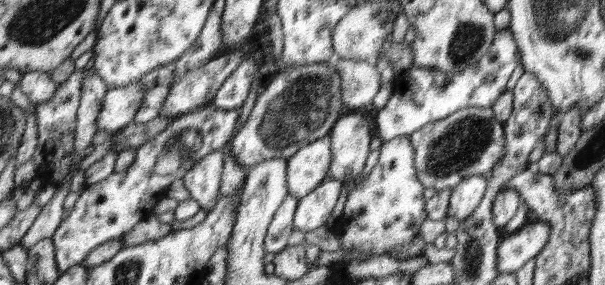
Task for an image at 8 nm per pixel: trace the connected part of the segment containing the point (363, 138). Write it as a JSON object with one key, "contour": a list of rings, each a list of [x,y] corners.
{"contour":[[[352,111],[339,119],[329,134],[334,155],[330,175],[333,179],[343,180],[345,187],[353,186],[371,151],[371,129],[367,123],[362,113]]]}

